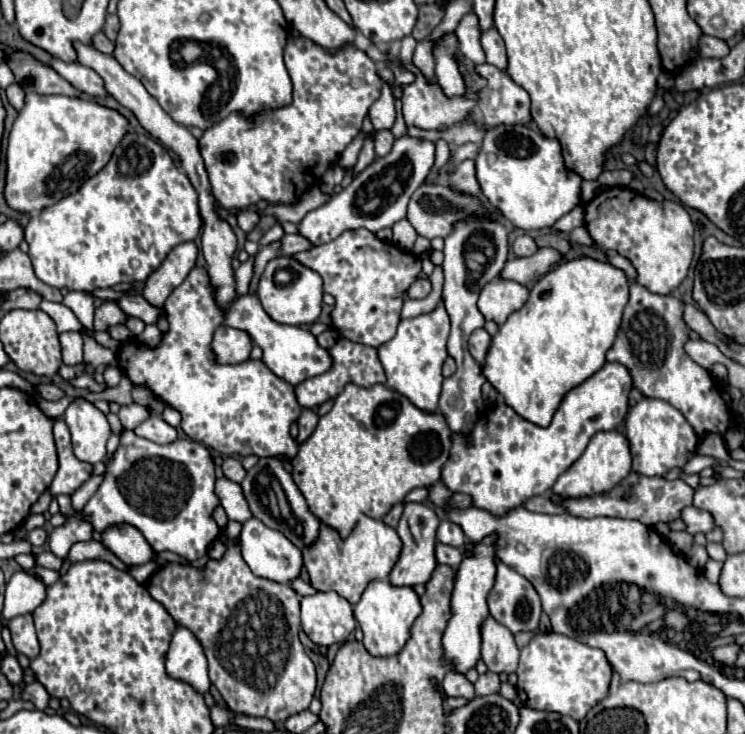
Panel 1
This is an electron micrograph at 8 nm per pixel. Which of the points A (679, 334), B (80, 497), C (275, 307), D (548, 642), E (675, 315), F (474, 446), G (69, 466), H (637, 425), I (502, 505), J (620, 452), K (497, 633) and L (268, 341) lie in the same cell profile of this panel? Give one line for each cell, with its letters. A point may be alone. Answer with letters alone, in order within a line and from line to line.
A E
B
C
D
F I
G
H
J
K
L

